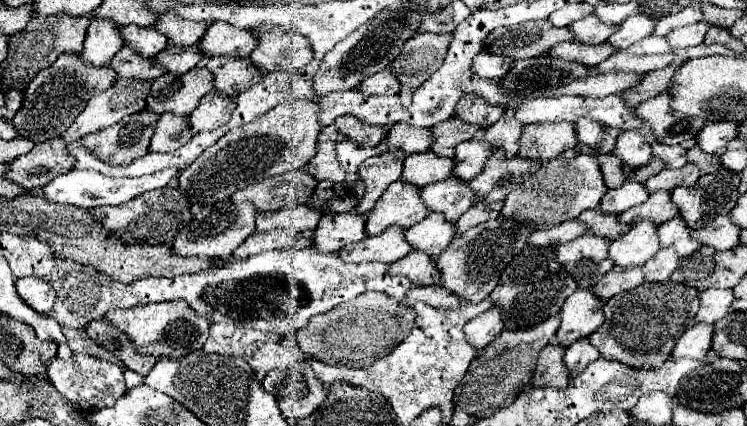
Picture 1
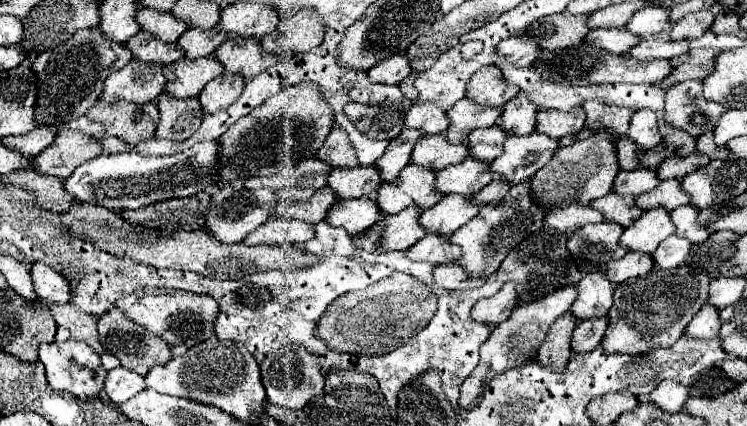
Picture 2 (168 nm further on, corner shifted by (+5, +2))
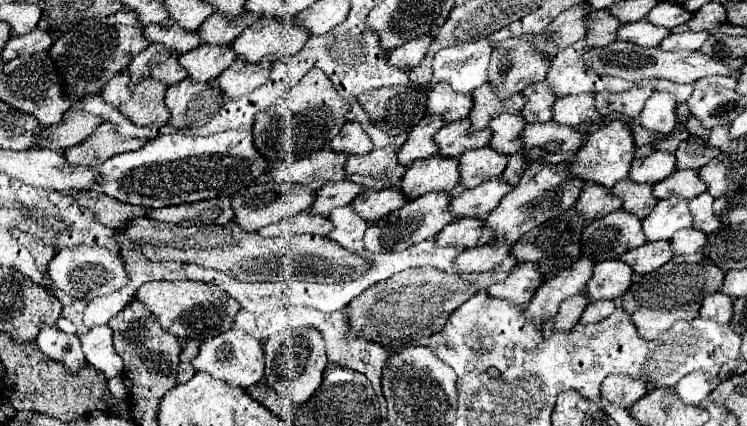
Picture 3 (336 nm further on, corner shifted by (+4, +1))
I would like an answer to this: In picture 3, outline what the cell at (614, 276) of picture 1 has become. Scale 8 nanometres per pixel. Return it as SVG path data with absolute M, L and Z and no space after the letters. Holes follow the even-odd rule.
M654 241L644 243L642 247L636 247L622 255L622 261L632 265L634 273L652 273L664 263L668 263L674 257L670 241Z

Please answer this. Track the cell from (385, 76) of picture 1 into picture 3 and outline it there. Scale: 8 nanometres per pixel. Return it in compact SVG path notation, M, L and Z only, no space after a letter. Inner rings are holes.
M422 35L422 37L416 37L408 43L404 43L402 47L396 47L390 51L388 55L388 61L390 65L396 65L400 69L414 69L426 55L430 43L432 43L432 35Z

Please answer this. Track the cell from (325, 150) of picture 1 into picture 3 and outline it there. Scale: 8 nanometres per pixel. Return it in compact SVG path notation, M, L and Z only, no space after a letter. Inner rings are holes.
M346 121L344 127L342 127L342 131L336 135L336 139L332 139L330 147L336 149L336 151L360 153L360 155L364 155L364 153L368 153L368 151L374 149L370 137L362 129L362 125L356 123L356 121Z

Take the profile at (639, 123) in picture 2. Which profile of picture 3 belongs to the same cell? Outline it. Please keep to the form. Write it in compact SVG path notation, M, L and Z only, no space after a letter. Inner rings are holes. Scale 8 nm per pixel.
M654 91L646 101L638 123L654 133L668 135L676 125L676 97L668 91Z

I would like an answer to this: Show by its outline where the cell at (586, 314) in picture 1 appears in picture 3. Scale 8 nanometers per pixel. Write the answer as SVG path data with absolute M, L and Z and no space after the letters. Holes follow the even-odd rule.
M600 261L594 265L594 275L586 285L586 295L590 299L616 299L630 287L632 275L632 267L624 261Z

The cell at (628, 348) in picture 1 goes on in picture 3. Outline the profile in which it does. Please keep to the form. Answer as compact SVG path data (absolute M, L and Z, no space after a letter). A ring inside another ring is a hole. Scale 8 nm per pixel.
M696 251L694 255L678 255L668 265L662 265L660 269L634 281L624 293L624 307L628 313L634 313L632 319L636 329L640 331L640 337L652 341L662 331L670 329L674 321L692 321L700 311L702 299L708 293L720 291L724 275L726 273L718 265L714 265L702 251Z

